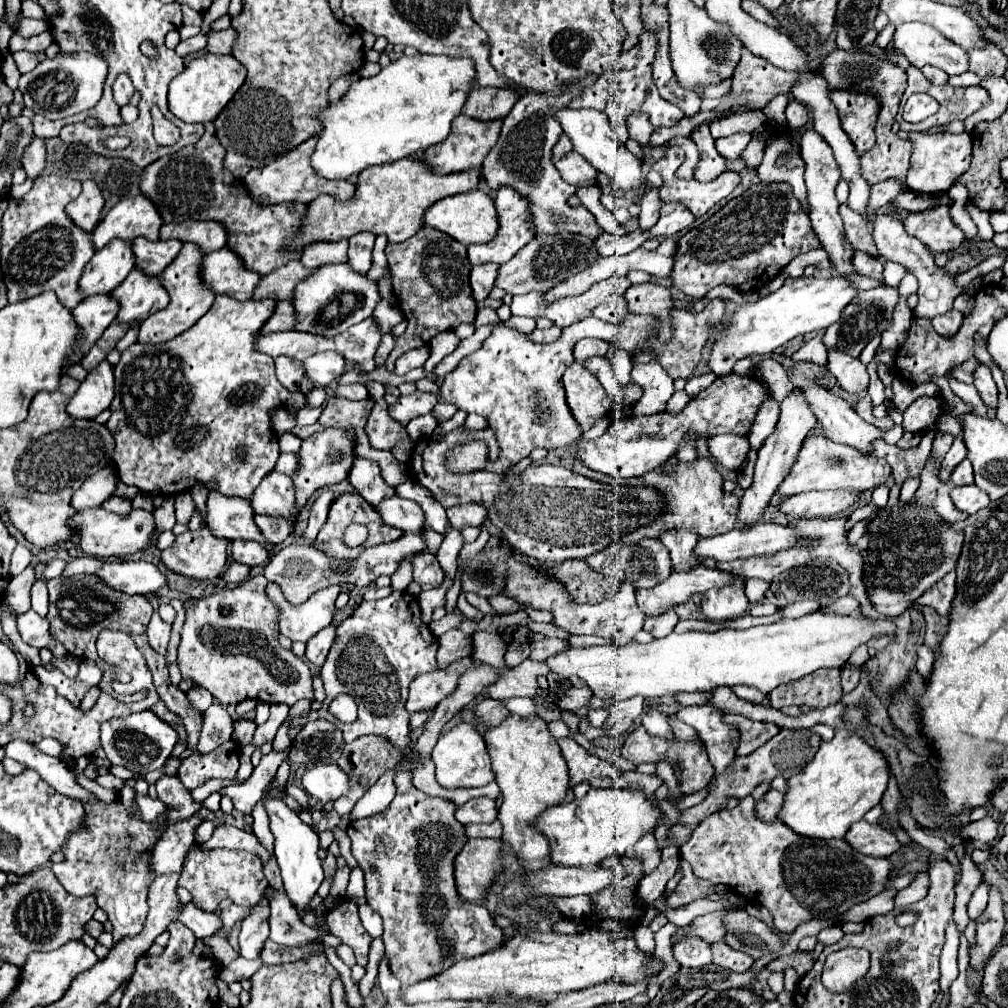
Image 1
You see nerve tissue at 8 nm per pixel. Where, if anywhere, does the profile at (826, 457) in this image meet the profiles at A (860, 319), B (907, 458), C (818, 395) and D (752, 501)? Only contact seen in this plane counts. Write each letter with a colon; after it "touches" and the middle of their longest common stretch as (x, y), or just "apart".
A: apart
B: touches (881, 459)
C: touches (844, 443)
D: touches (793, 462)

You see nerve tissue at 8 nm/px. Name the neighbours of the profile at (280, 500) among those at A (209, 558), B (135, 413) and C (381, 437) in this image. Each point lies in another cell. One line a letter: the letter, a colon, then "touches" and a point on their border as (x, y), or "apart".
A: apart
B: touches (259, 482)
C: apart

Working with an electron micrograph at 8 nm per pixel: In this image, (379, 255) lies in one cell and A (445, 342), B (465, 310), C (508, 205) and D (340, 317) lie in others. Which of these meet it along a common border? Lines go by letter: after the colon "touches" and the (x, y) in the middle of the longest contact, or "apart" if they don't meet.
A: apart
B: touches (386, 257)
C: apart
D: touches (371, 279)

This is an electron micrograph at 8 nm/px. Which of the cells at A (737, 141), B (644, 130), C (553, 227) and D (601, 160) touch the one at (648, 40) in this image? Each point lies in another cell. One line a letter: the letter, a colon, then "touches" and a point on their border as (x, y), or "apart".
A: apart
B: touches (634, 113)
C: touches (582, 91)
D: touches (607, 119)

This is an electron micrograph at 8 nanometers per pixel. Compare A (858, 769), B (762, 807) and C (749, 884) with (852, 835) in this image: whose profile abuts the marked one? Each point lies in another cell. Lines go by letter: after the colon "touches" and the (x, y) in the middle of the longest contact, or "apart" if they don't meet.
A: touches (851, 825)
B: apart
C: touches (865, 853)

